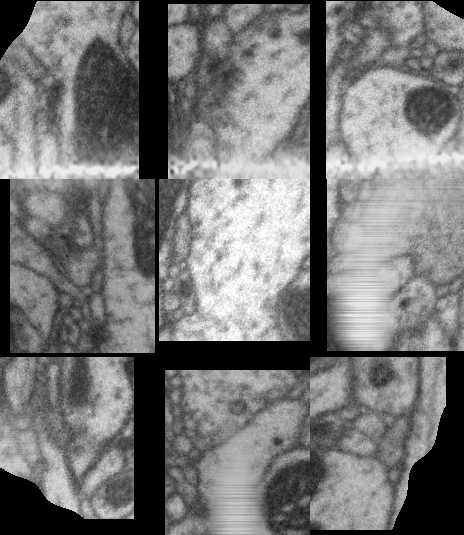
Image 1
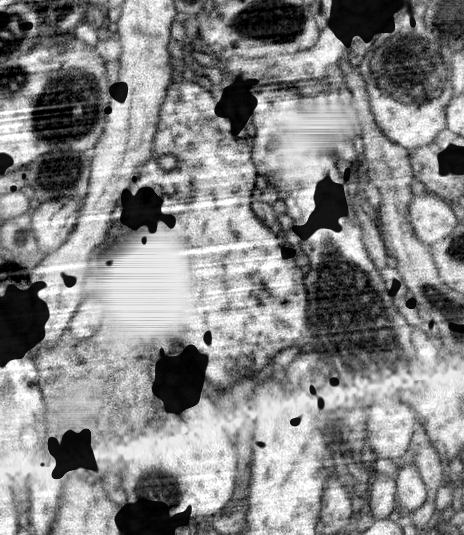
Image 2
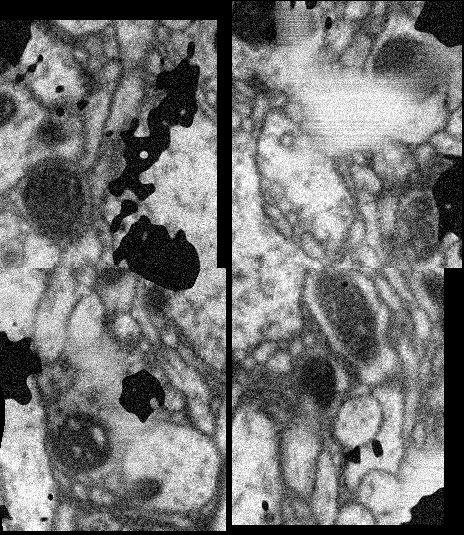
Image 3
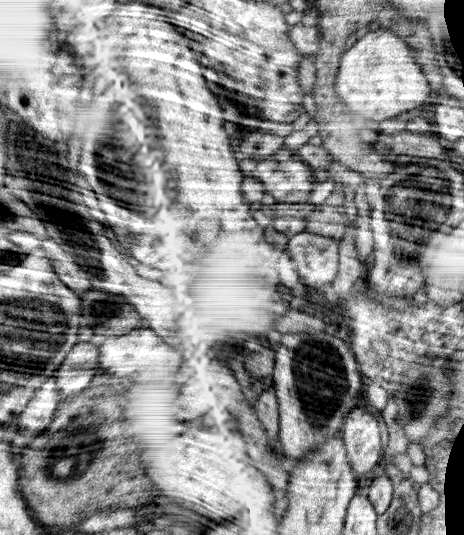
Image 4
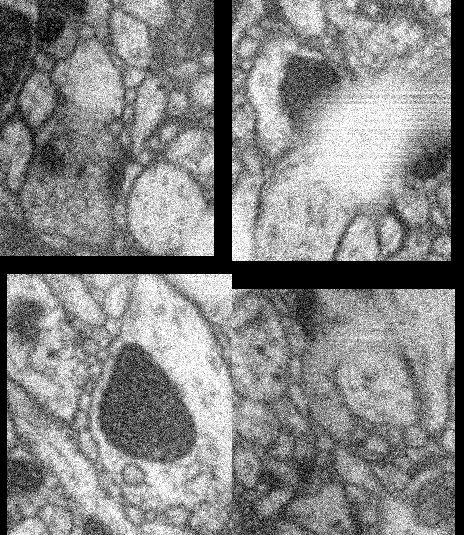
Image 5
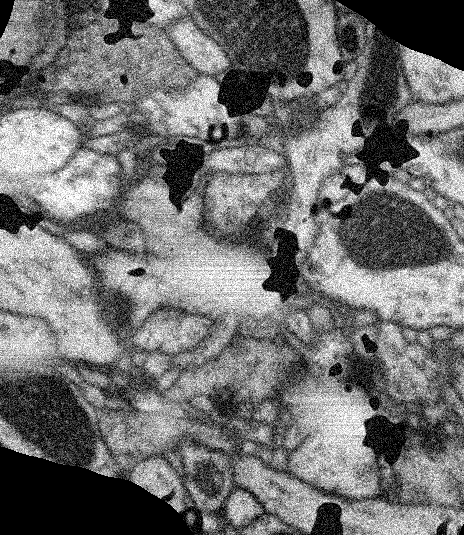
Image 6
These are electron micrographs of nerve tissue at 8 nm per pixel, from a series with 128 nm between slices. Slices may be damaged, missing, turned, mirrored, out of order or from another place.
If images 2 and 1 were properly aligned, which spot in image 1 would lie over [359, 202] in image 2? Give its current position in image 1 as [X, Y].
[102, 257]

